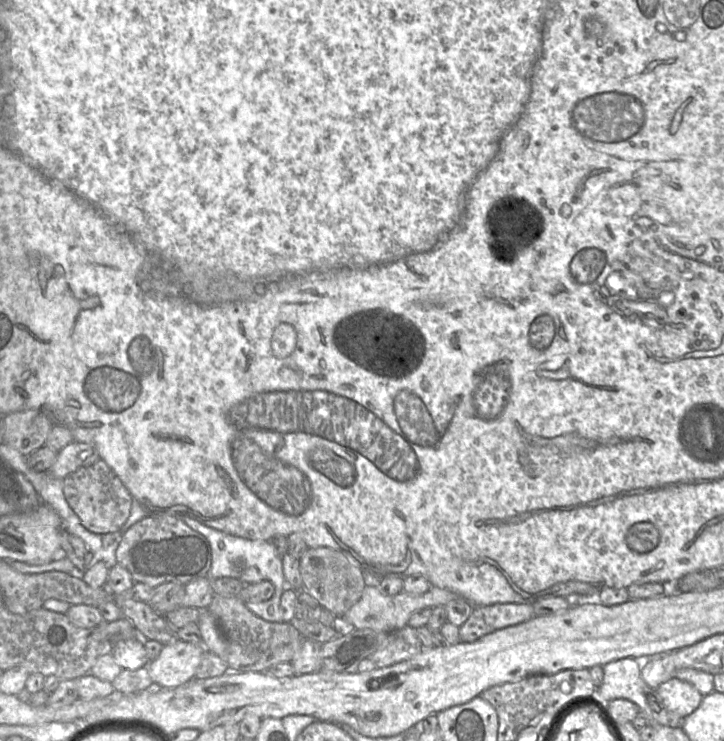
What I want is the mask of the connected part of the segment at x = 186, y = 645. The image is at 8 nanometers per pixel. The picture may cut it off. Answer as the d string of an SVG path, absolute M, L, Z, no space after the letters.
M178 639L165 645L158 658L149 661L144 667L147 668L156 687L178 687L194 679L205 650L203 644Z

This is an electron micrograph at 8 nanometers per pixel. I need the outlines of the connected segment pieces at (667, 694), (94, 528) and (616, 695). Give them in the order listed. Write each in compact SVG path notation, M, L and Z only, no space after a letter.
M672 677L656 688L664 707L681 717L694 712L700 705L703 695L689 682Z
M102 459L67 475L63 479L63 494L84 527L93 533L118 532L130 515L132 496Z
M622 658L603 665L604 677L597 695L609 702L628 699L640 707L645 716L648 685L641 677L642 663L636 658Z

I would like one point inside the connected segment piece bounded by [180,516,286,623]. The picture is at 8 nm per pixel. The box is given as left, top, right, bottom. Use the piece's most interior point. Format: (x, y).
(250, 561)

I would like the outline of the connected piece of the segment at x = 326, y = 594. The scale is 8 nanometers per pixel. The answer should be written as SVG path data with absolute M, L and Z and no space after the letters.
M327 547L308 548L300 557L302 589L336 617L344 616L361 598L366 587L363 570L352 564L345 555Z

